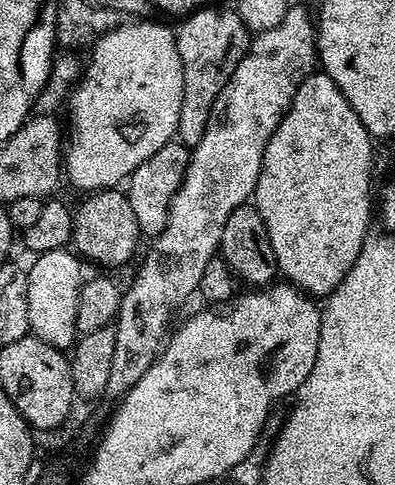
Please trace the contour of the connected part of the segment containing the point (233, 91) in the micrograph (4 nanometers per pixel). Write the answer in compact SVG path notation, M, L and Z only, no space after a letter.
M248 53L242 58L240 65L236 65L224 89L220 89L206 125L207 128L212 129L213 134L215 131L218 135L230 135L230 147L226 143L218 143L214 147L218 155L206 155L206 150L212 141L211 136L207 134L200 137L200 145L196 145L190 151L190 163L186 166L180 189L174 195L174 200L170 202L170 212L164 229L159 235L153 236L151 243L154 244L151 245L150 252L143 257L142 264L139 265L138 272L130 283L130 288L127 286L123 290L118 318L113 324L116 333L116 350L112 353L112 374L108 376L106 386L107 400L123 399L128 389L132 389L132 385L136 385L136 381L140 381L140 377L144 377L144 373L148 373L148 369L157 361L168 335L166 326L170 323L170 314L190 294L193 296L197 292L200 277L204 277L204 269L208 261L212 261L219 254L228 213L232 213L232 209L236 209L253 196L264 161L264 149L272 133L276 133L280 121L286 116L286 110L292 105L298 87L310 74L312 74L311 68L298 68L294 63L286 63L279 69L277 75L268 60L253 59L253 54Z

